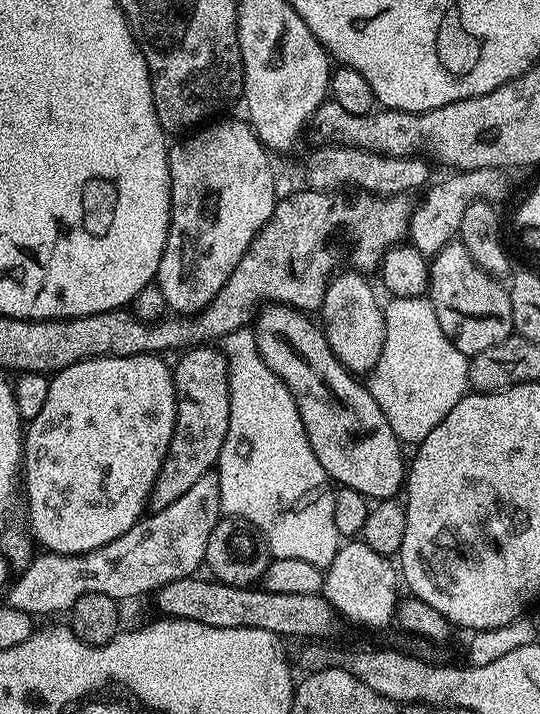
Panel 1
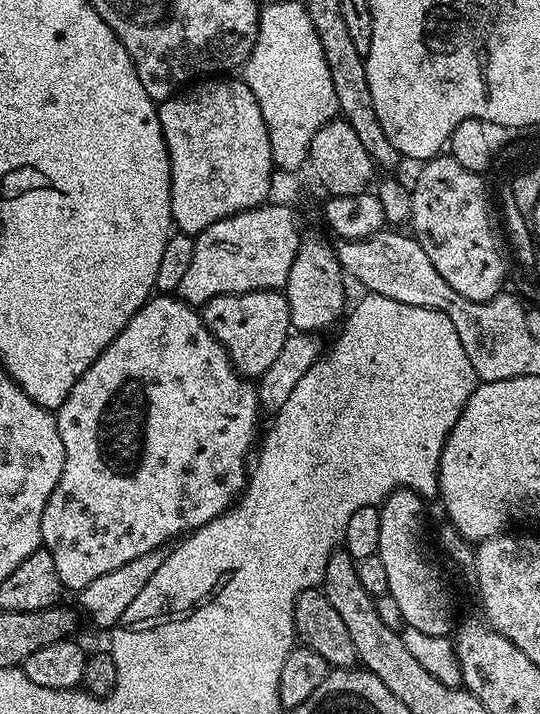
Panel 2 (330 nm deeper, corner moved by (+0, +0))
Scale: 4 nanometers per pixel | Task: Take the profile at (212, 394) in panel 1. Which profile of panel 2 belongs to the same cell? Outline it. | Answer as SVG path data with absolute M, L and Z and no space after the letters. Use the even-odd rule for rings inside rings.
M280 290L215 296L202 305L199 313L204 325L226 350L236 371L245 378L259 378L263 372L270 370L270 362L278 358L292 328L290 306Z

